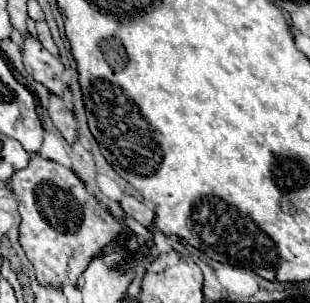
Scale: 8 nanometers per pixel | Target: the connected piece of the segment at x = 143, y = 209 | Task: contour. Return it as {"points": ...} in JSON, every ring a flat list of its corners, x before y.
{"points":[[123,195,121,209,125,211,125,215,137,219,141,225,151,227,153,217,155,217,155,209,149,203,143,203,143,201,139,201,139,199,131,197,131,195]]}

